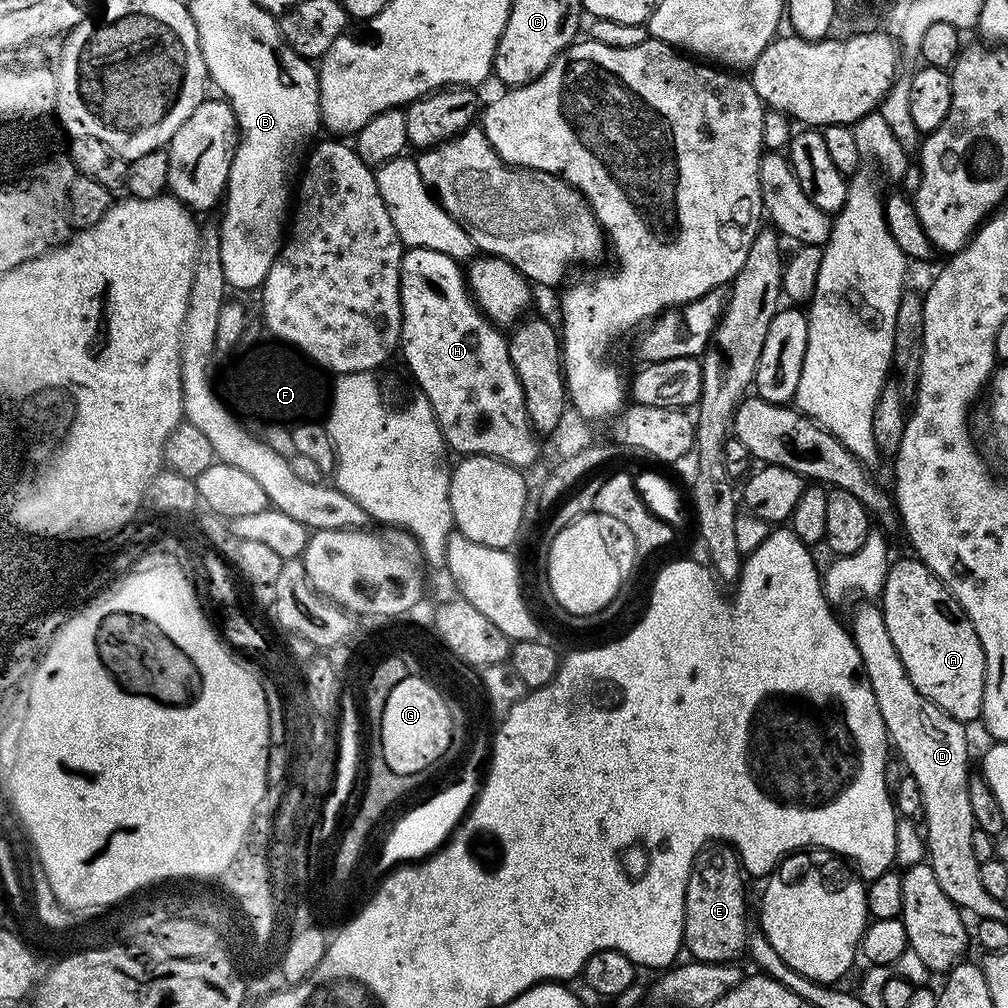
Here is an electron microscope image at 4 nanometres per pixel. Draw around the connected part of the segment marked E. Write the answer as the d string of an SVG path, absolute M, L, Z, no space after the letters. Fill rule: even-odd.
M713 842L694 858L686 882L684 943L687 955L711 964L727 964L748 946L748 892L740 873L742 861L730 844Z

